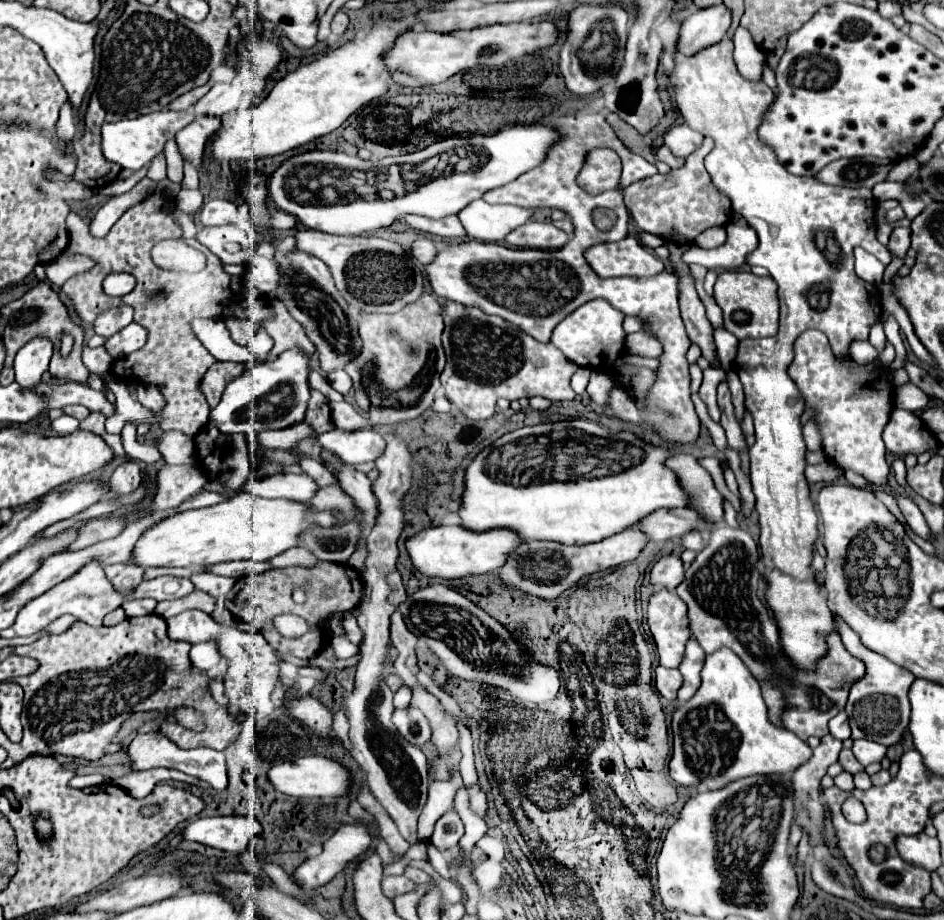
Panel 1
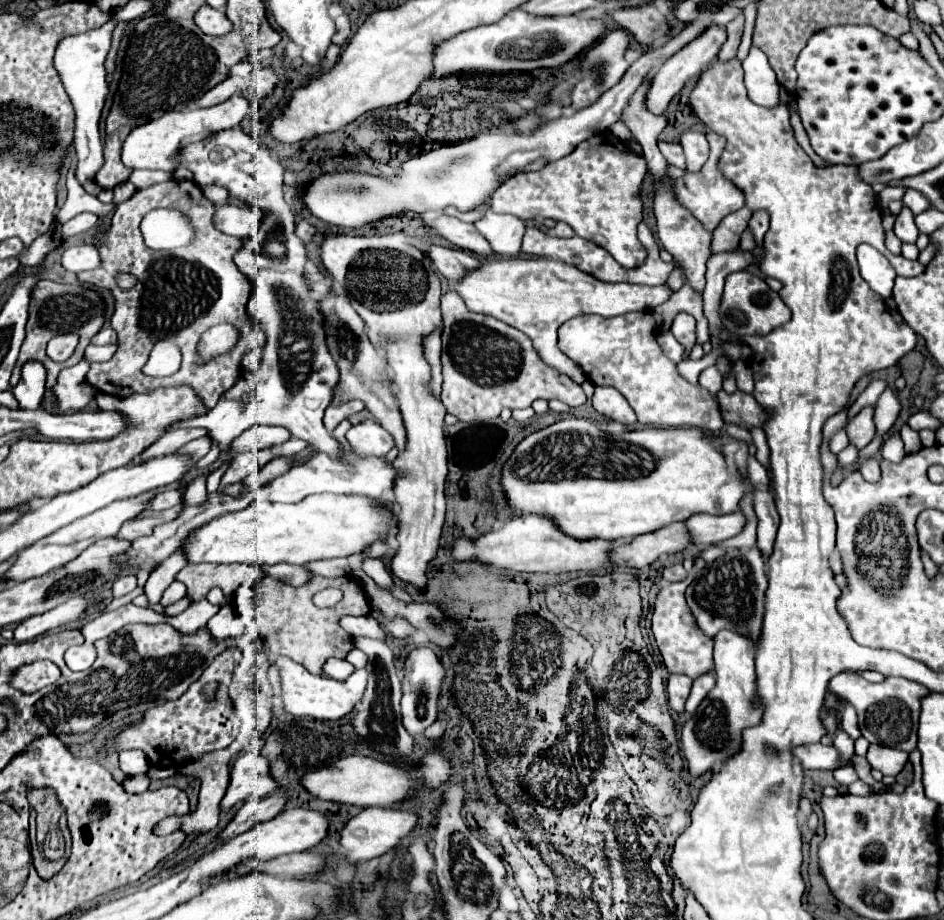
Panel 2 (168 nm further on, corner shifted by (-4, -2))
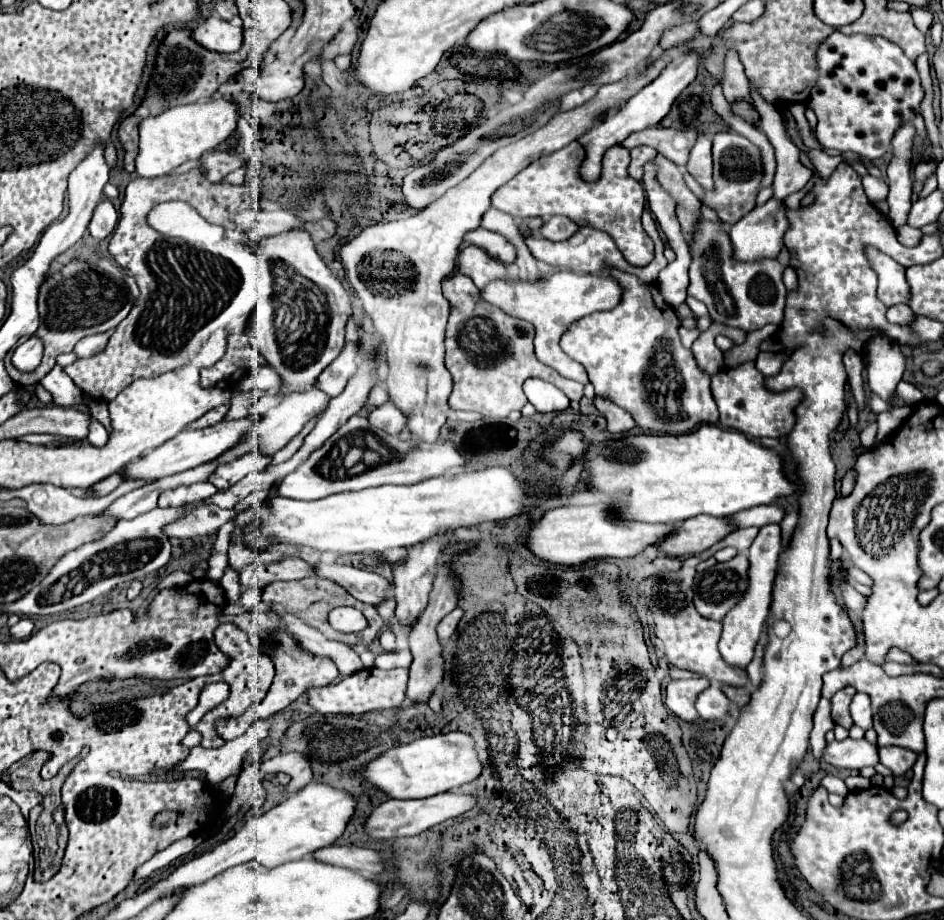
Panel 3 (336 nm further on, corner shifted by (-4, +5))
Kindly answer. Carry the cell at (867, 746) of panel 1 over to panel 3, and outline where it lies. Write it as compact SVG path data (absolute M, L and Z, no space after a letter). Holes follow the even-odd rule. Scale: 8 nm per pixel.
M879 747L879 761L891 769L893 775L905 775L905 771L909 771L913 767L917 759L917 753L903 749L903 747Z

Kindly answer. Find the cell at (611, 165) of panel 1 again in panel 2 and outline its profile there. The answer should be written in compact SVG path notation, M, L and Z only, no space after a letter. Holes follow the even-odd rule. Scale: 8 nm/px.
M707 132L707 140L711 142L711 154L709 154L707 164L705 164L703 170L697 172L697 174L689 174L689 172L687 172L683 178L677 178L677 180L675 180L675 192L677 192L677 200L679 200L683 206L687 206L687 210L691 210L693 216L695 216L699 222L703 222L703 226L705 226L707 230L715 230L717 224L719 224L727 214L731 214L731 212L735 212L735 210L739 210L739 208L745 206L745 196L743 196L743 192L741 192L733 182L729 182L729 180L721 174L721 170L719 170L719 158L721 158L721 152L725 150L727 140L725 140L723 136L719 136L719 134L715 134L715 132Z

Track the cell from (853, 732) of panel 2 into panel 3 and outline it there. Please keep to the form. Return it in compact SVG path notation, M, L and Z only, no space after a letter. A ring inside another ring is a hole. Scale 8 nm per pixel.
M857 693L851 701L851 717L853 723L861 729L871 729L871 701L869 695Z

